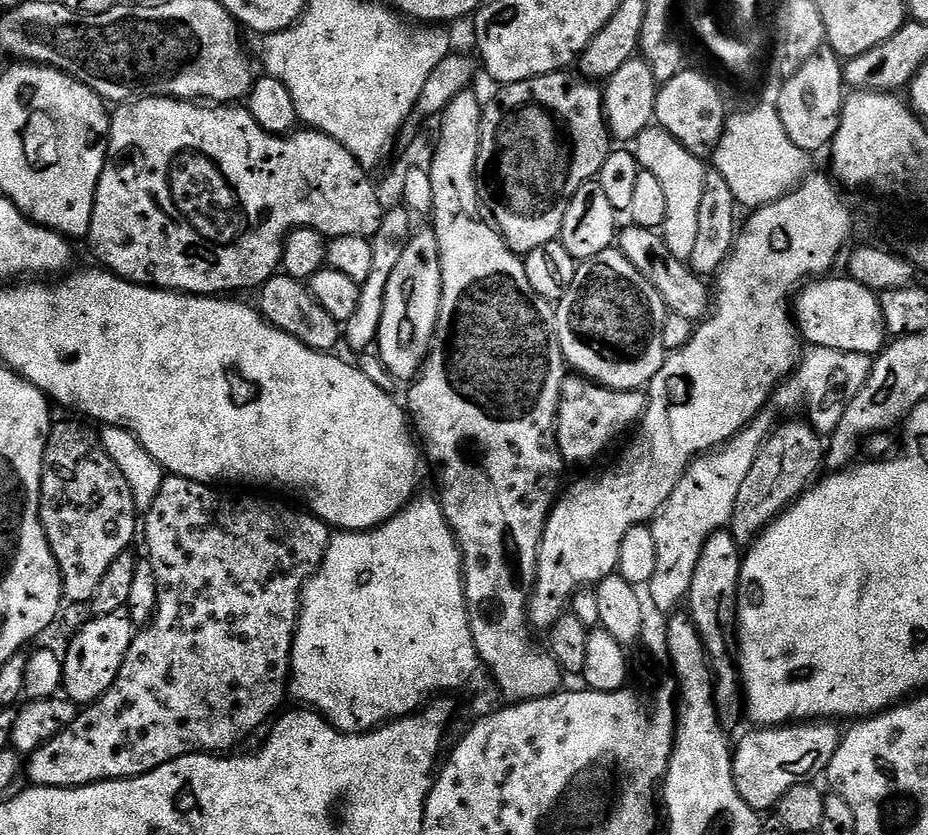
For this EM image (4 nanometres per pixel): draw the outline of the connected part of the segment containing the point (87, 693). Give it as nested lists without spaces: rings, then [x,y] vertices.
[[[118,611],[105,616],[85,619],[79,629],[71,633],[68,649],[62,652],[64,662],[63,695],[76,703],[87,706],[101,700],[114,686],[118,678],[118,670],[122,670],[122,662],[126,658],[126,650],[130,650],[130,642],[134,635],[134,625],[127,611]]]

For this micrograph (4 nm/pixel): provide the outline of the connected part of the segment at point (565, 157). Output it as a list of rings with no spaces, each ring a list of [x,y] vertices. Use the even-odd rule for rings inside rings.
[[[567,71],[551,72],[545,76],[535,76],[522,82],[503,85],[500,93],[492,101],[483,105],[484,113],[480,123],[480,145],[478,146],[478,162],[476,163],[476,185],[480,195],[480,203],[486,209],[491,223],[495,225],[501,236],[508,241],[508,248],[523,258],[530,250],[538,250],[538,246],[546,246],[546,242],[559,240],[562,230],[562,218],[566,218],[566,206],[570,198],[587,180],[595,180],[604,171],[604,163],[610,151],[610,133],[604,117],[604,97],[595,83],[581,78],[579,75],[568,76]]]

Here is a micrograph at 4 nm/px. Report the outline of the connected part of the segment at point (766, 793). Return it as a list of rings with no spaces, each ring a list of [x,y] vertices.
[[[793,722],[787,726],[774,728],[757,727],[756,732],[748,732],[740,741],[735,741],[732,754],[732,773],[738,794],[742,794],[742,802],[750,806],[758,814],[775,809],[776,803],[790,790],[790,786],[811,781],[812,776],[827,773],[828,764],[840,745],[841,729],[836,729],[832,722]]]

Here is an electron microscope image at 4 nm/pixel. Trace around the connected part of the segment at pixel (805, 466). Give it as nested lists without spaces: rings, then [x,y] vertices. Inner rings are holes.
[[[796,418],[789,420],[792,420],[789,424],[777,423],[768,435],[758,450],[758,458],[754,458],[754,466],[750,466],[750,474],[746,474],[742,482],[742,490],[738,490],[738,502],[734,502],[730,531],[741,546],[751,545],[777,516],[808,490],[821,475],[820,468],[825,467],[826,444],[821,434],[807,423],[799,424]]]

